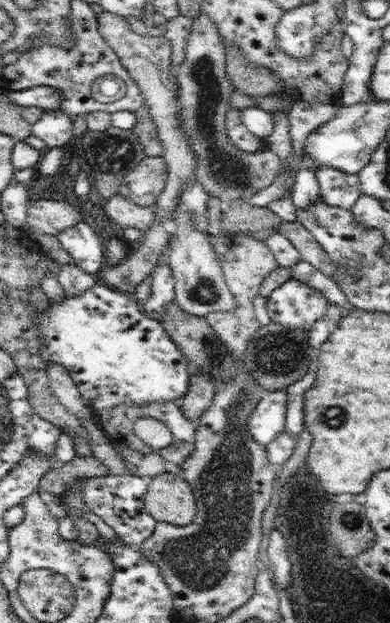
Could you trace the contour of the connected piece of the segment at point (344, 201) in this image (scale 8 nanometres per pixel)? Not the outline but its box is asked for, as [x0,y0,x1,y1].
[316,166,362,210]

